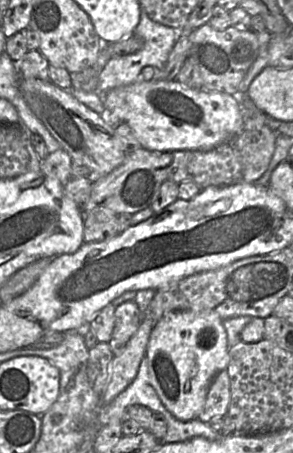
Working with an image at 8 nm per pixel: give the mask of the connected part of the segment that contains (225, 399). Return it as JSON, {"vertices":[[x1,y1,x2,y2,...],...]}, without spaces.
{"vertices":[[226,369,213,378,206,396,206,401,198,419,209,423,214,417,224,417,231,402,230,378]]}

